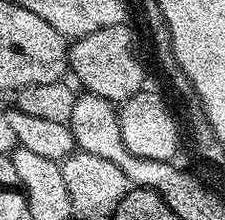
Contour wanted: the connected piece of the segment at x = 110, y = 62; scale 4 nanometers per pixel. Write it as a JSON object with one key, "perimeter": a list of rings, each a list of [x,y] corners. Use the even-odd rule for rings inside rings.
{"perimeter":[[[124,23],[101,27],[101,31],[93,31],[70,42],[69,69],[72,74],[75,72],[76,79],[83,84],[86,92],[122,103],[144,88],[143,65],[135,54],[135,37],[129,26]]]}

